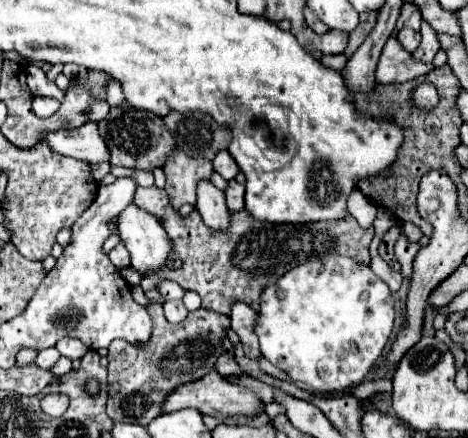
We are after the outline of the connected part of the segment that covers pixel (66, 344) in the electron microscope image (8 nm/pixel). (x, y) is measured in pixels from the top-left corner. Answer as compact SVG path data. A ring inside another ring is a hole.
M64 337L62 341L58 341L56 349L58 349L62 355L70 357L72 361L74 361L74 359L82 359L82 357L84 357L84 353L88 351L88 347L86 347L86 345L82 345L82 341L72 339L72 337Z

